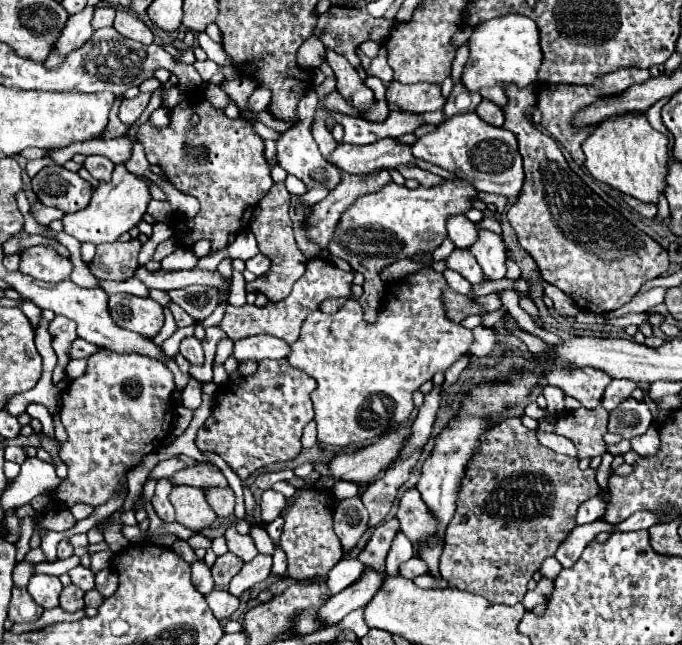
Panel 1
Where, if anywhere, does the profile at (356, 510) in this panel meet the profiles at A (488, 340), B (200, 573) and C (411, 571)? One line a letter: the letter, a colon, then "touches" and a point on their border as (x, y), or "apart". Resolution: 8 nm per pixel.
A: apart
B: apart
C: apart

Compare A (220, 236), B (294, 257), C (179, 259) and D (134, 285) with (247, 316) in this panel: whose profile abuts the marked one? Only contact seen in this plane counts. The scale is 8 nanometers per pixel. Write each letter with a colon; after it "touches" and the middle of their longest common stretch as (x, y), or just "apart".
A: apart
B: touches (292, 285)
C: apart
D: apart

